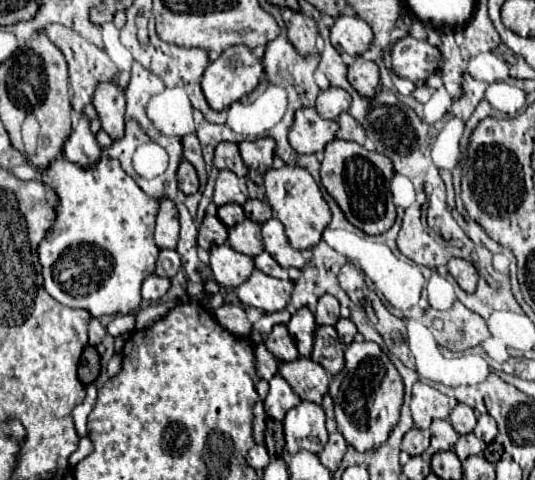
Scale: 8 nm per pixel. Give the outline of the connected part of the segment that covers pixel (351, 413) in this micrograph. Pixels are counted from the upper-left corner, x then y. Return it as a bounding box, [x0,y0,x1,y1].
[330,342,404,450]

